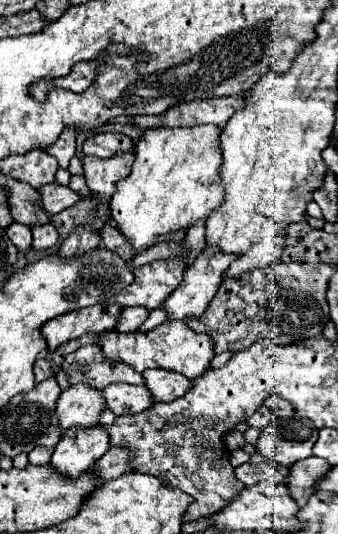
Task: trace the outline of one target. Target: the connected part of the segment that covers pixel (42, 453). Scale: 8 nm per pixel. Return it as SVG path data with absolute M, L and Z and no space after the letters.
M34 447L34 451L28 453L28 459L32 465L48 465L52 457L52 449L50 447Z

